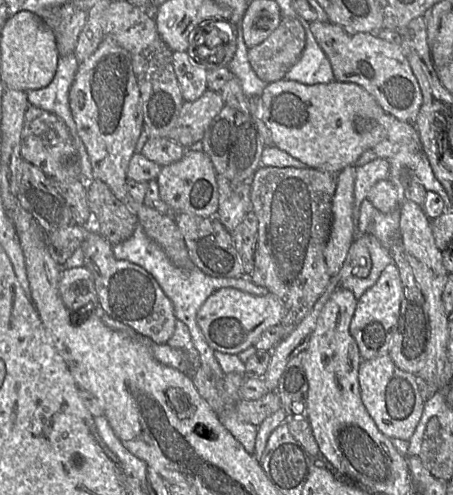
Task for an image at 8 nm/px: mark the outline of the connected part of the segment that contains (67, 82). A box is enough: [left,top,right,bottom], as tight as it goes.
[26,53,92,182]

